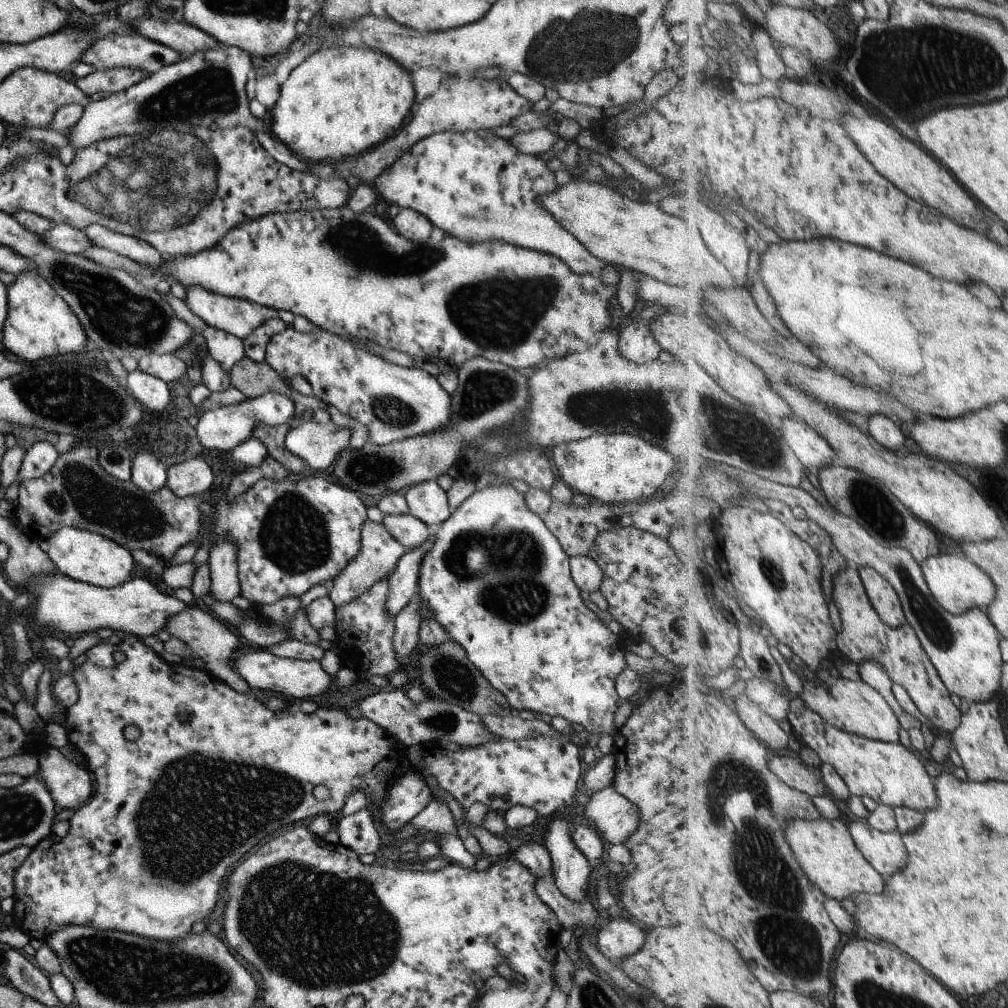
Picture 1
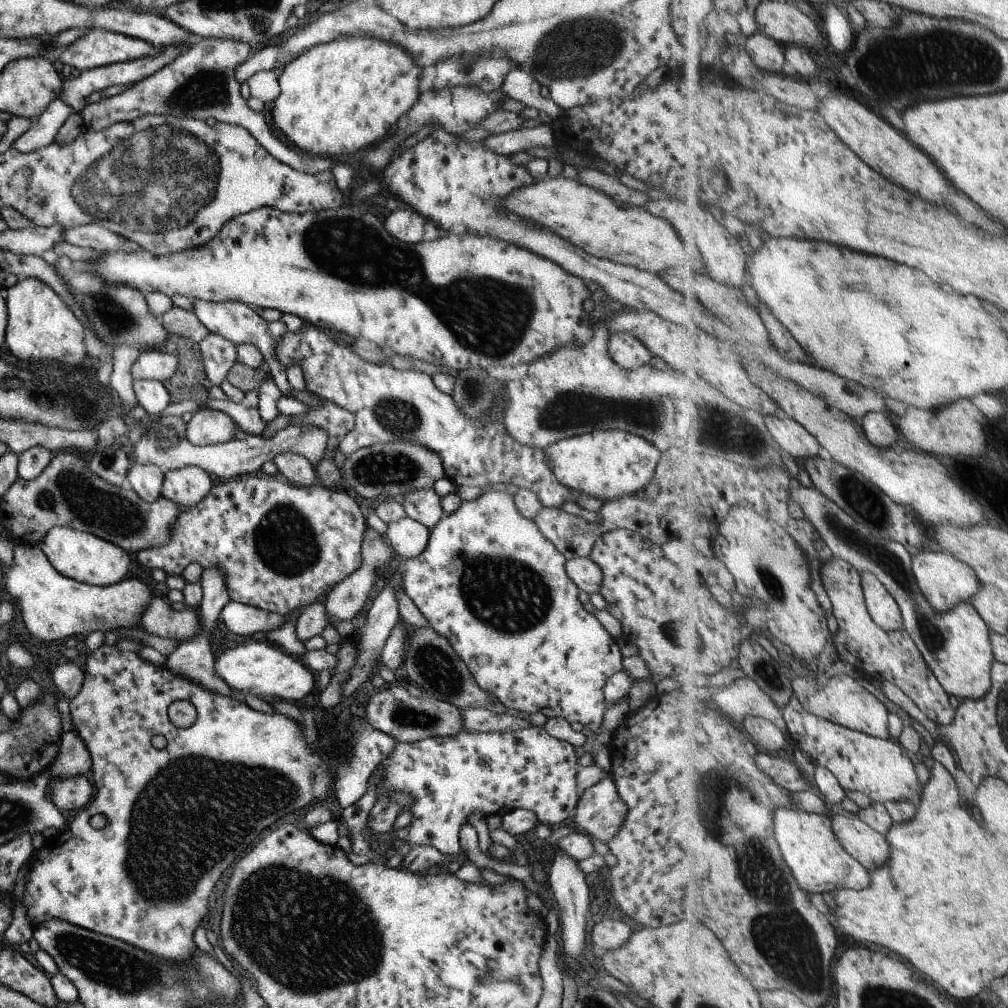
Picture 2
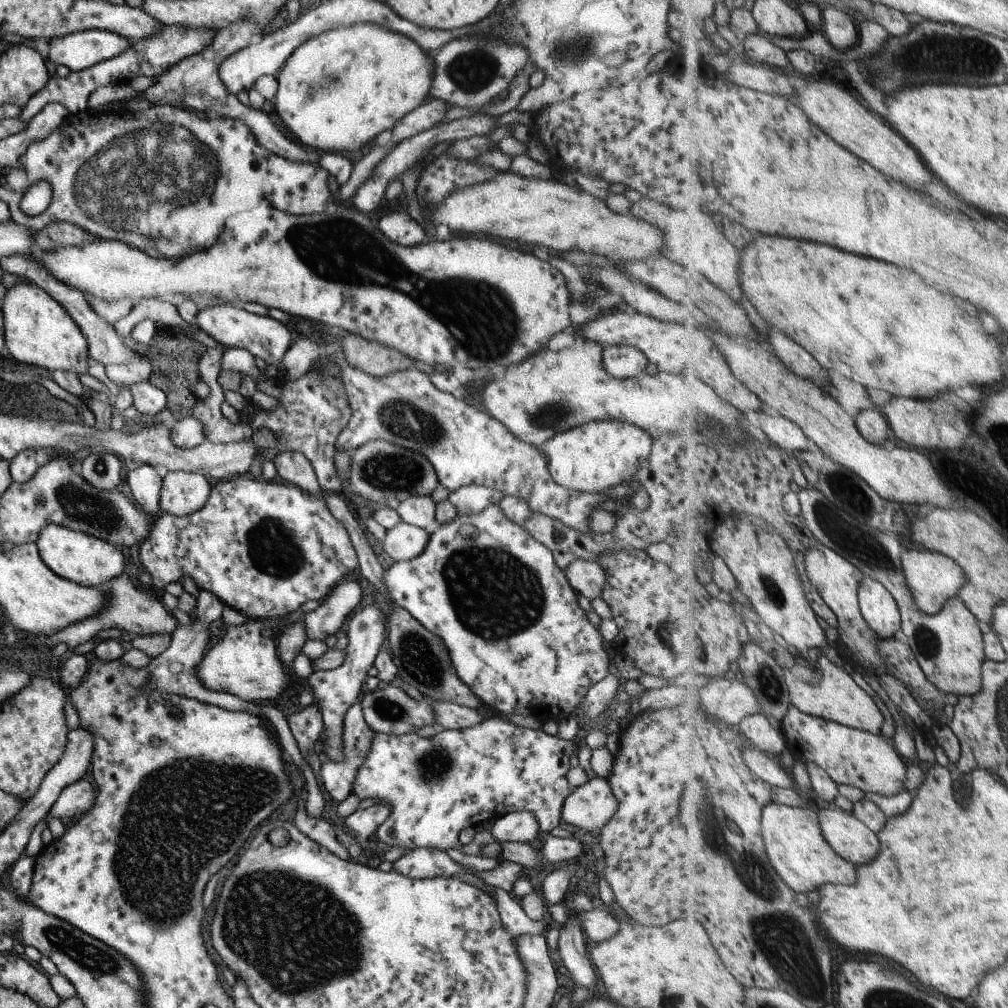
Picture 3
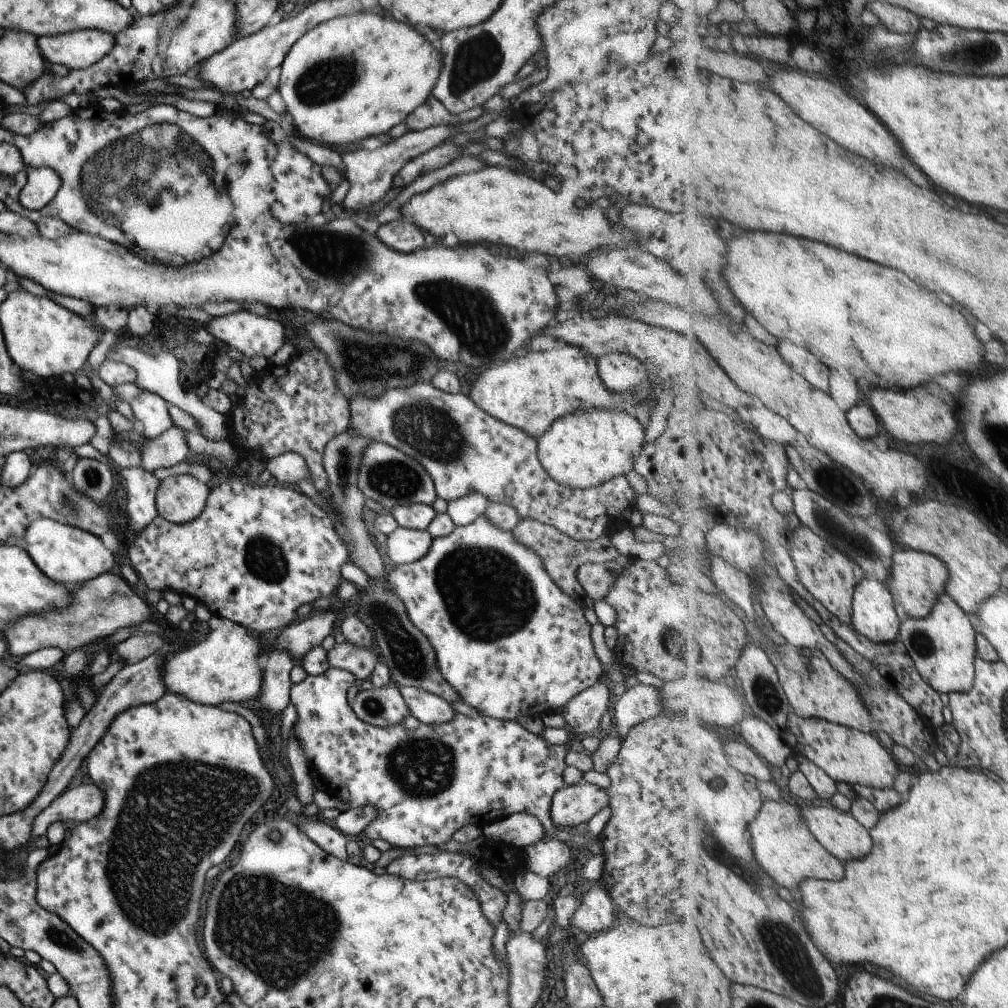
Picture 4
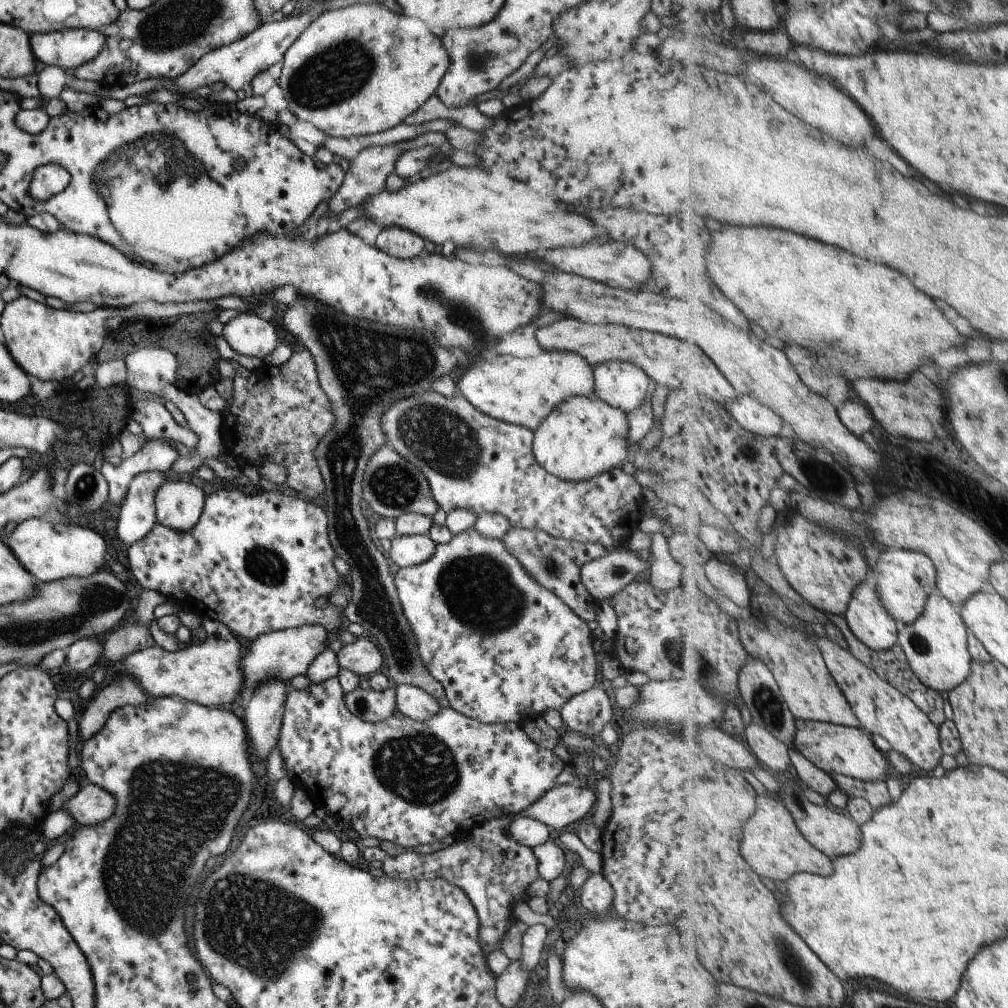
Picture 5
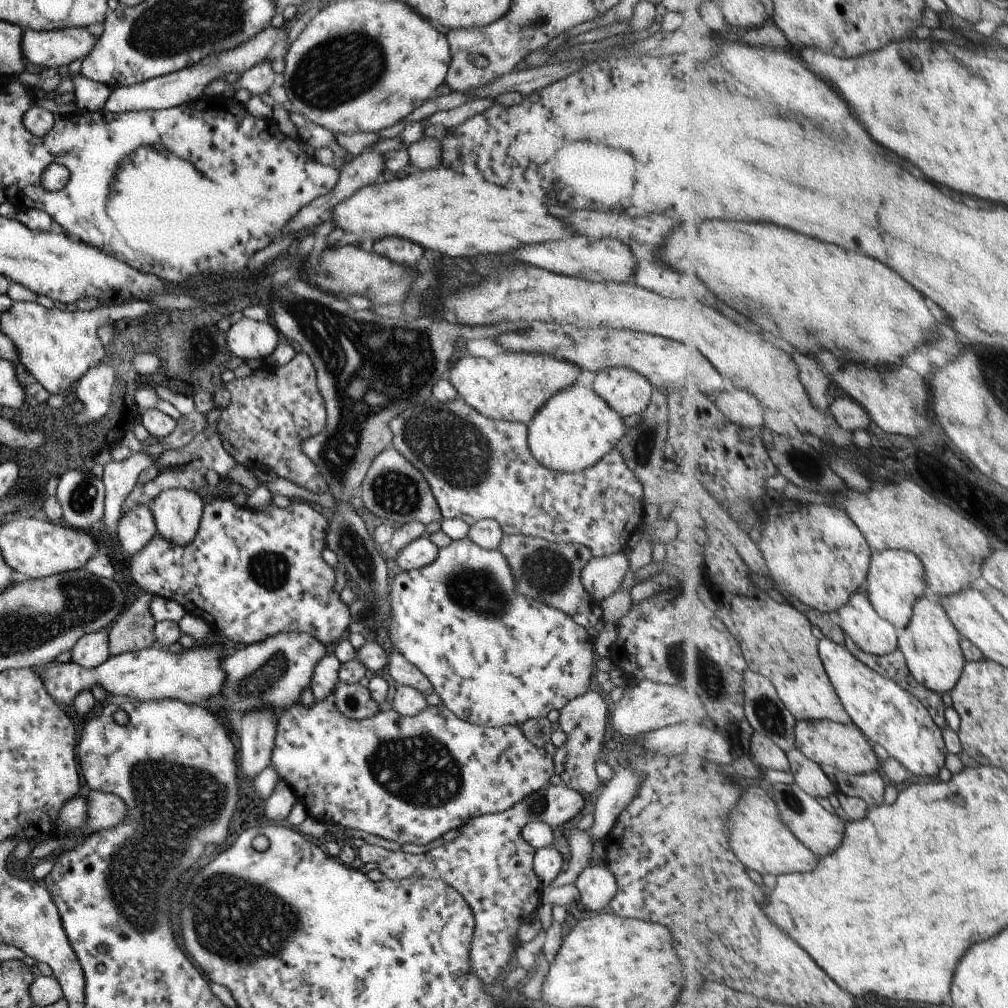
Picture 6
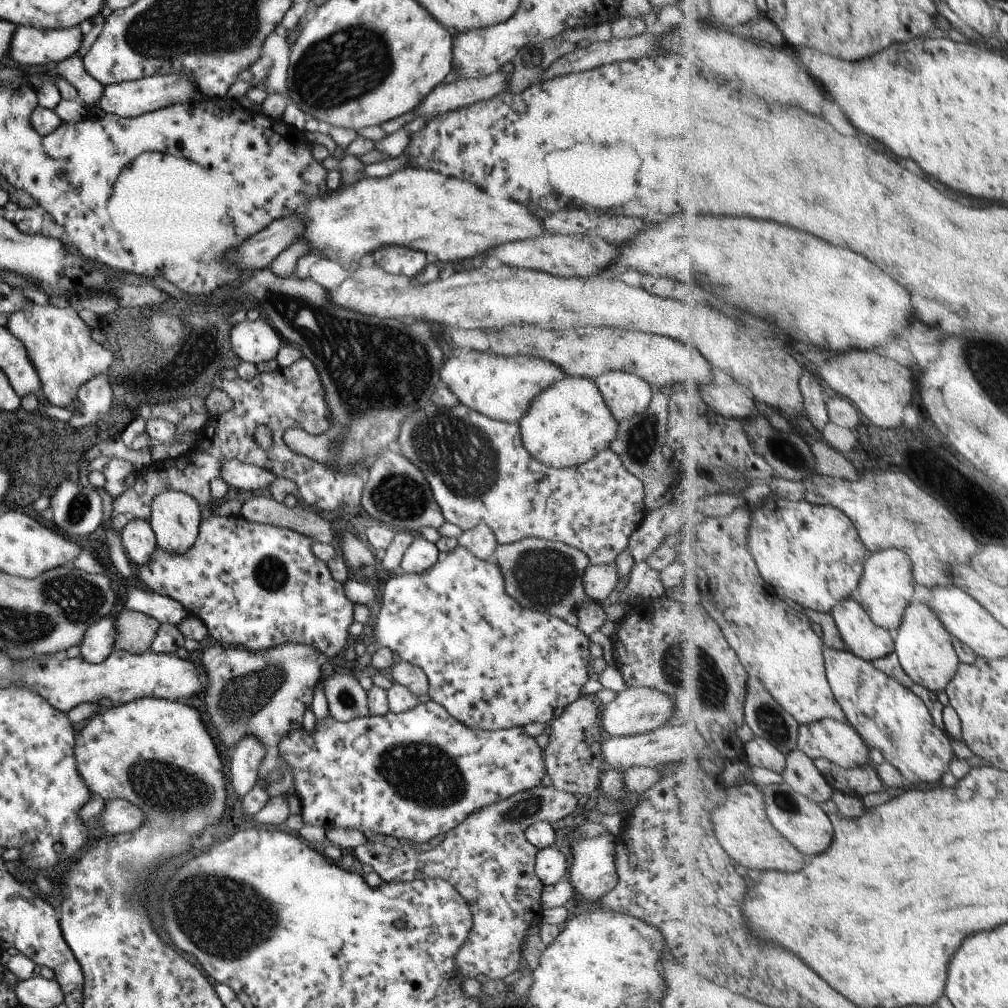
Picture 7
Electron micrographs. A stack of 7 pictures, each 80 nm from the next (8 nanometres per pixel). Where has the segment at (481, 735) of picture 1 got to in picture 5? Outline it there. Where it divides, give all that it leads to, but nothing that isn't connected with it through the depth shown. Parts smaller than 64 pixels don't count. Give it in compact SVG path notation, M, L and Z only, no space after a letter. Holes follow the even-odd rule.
M357 687L355 690L343 694L345 708L364 722L381 722L392 716L395 712L394 688L385 688L381 692L372 689L362 690Z

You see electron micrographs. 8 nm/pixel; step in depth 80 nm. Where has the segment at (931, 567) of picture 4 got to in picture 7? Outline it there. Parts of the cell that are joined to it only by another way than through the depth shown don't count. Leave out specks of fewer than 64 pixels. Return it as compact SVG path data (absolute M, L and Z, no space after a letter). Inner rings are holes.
M883 549L869 556L854 597L864 604L879 626L895 632L904 622L905 611L913 602L915 582L912 558L901 549Z

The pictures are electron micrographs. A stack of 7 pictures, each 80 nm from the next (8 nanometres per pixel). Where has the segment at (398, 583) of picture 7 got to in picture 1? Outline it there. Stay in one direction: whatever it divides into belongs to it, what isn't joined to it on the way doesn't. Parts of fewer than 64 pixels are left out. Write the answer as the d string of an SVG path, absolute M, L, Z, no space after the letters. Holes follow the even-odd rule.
M499 484L487 485L481 490L473 491L457 508L452 510L437 528L432 529L433 540L422 558L418 574L417 597L423 599L434 612L433 620L437 621L447 632L453 642L460 644L469 662L489 681L489 684L502 692L513 710L528 715L548 714L561 716L569 723L581 724L583 730L591 734L613 735L618 729L613 724L613 716L620 702L614 689L615 677L626 667L623 658L623 647L619 635L611 633L579 597L579 589L570 577L568 554L561 548L555 535L545 526L540 516L537 516L526 505L523 494L513 486Z

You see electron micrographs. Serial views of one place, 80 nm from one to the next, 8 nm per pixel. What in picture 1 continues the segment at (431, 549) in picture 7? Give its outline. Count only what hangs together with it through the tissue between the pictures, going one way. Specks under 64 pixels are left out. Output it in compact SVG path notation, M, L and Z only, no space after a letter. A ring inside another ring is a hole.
M409 513L382 515L382 524L406 550L421 547L427 540L431 540L432 529Z

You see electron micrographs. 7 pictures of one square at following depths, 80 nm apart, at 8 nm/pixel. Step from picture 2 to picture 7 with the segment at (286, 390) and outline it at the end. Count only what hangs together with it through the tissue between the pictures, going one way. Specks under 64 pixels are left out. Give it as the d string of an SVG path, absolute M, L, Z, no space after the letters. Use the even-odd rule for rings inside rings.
M243 319L230 328L229 349L237 358L251 364L271 360L279 350L280 336L262 319Z

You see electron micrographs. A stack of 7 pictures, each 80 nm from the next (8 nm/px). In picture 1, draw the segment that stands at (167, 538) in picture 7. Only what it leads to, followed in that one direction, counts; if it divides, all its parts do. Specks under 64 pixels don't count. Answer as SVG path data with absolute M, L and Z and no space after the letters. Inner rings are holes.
M192 457L166 468L166 487L179 498L203 494L213 484L213 472L203 457Z

